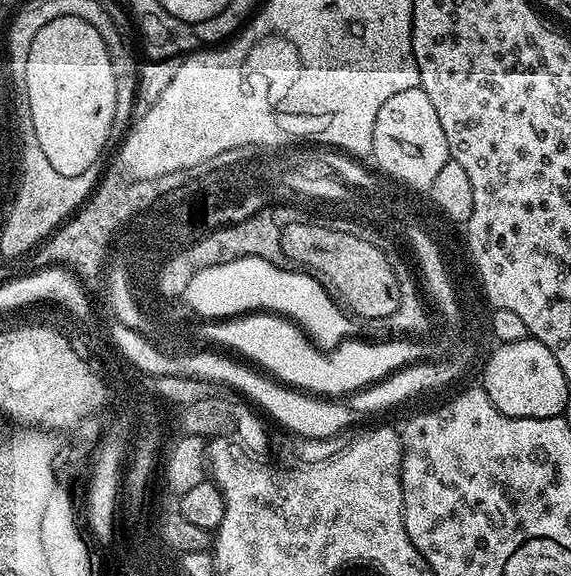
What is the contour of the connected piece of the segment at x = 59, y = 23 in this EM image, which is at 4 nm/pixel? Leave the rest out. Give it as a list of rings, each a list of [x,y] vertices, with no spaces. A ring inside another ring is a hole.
[[[60,17],[39,31],[37,45],[29,50],[31,56],[26,87],[35,136],[41,137],[41,145],[45,145],[49,161],[53,161],[61,173],[81,173],[81,169],[97,157],[97,149],[101,149],[101,141],[105,141],[105,129],[109,129],[109,117],[113,117],[113,96],[117,93],[118,79],[112,71],[107,47],[91,23],[78,17]]]

